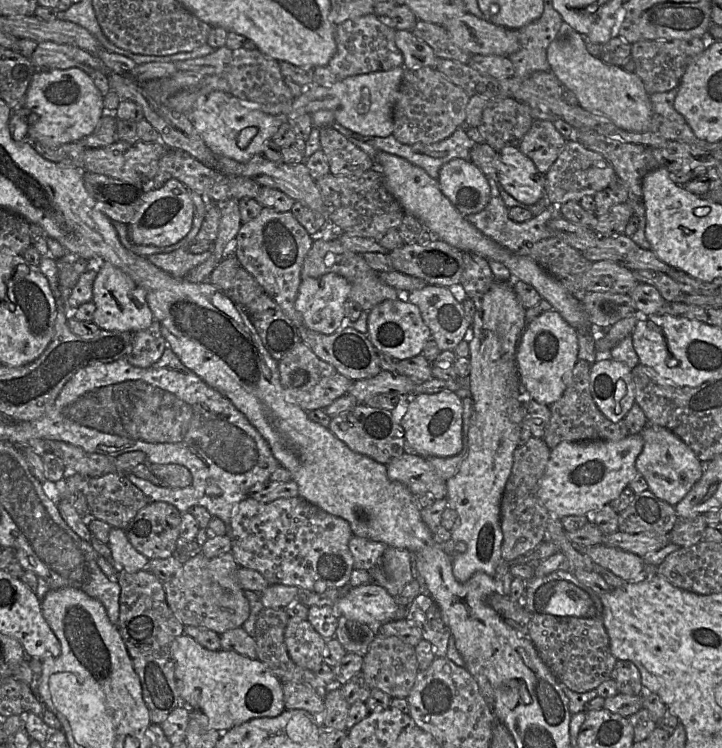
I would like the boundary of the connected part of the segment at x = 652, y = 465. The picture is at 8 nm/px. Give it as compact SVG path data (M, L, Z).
M647 424L641 431L644 444L636 459L637 472L642 475L648 490L672 506L678 504L703 474L703 463L678 436L670 430Z

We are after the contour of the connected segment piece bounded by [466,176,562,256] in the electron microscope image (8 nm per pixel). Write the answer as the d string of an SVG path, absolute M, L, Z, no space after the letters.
M486 176L491 188L491 197L487 206L480 212L467 215L466 218L474 226L476 226L484 235L490 237L498 244L507 248L511 252L529 256L533 245L540 240L554 236L553 232L548 228L548 222L561 215L561 205L550 203L549 206L539 215L528 221L516 222L509 217L509 208L505 205L501 196L498 181L491 176Z

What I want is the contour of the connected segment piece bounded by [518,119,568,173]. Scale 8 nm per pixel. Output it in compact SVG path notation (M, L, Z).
M535 119L518 149L534 162L541 173L547 173L563 152L567 141L551 120Z

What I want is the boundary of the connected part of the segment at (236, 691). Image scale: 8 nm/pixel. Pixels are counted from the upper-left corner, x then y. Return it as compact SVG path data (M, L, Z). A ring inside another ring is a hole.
M181 635L173 641L171 653L175 661L175 677L182 705L202 711L212 729L225 732L252 719L276 717L286 709L282 682L259 659L250 659L232 651L208 650L188 635Z

